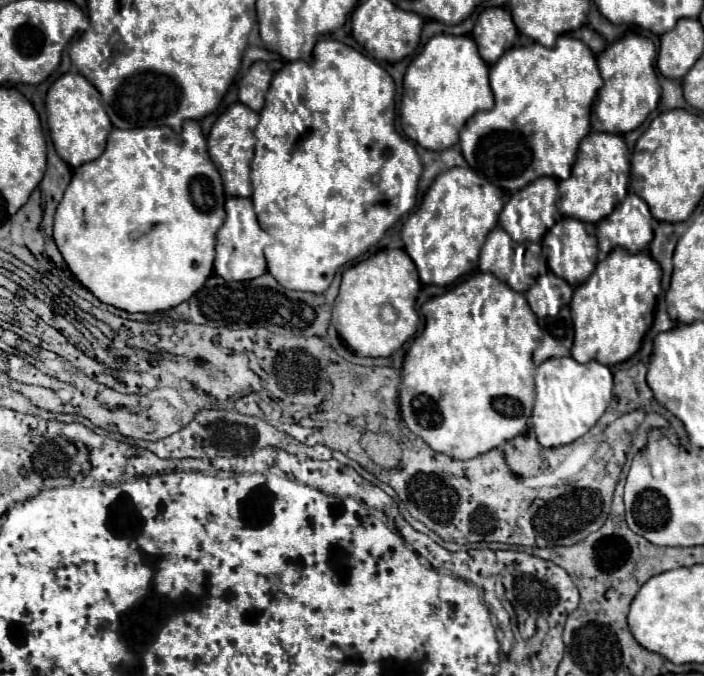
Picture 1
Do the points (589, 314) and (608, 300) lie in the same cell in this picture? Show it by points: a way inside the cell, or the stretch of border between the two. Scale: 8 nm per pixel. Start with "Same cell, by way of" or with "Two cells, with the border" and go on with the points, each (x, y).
Same cell, by way of (604, 320)

